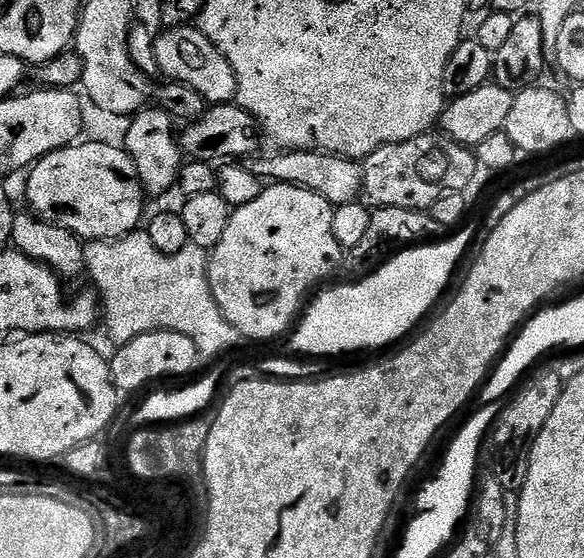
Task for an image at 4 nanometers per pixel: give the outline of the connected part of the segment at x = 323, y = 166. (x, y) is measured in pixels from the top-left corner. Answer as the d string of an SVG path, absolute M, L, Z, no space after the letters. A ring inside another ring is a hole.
M278 150L275 156L262 157L262 154L247 156L241 161L242 168L252 174L261 176L263 181L276 184L294 184L304 190L312 190L312 194L320 194L332 206L355 203L362 195L364 174L362 164L350 160L346 156L335 156L332 152L321 150L303 150L292 152Z

